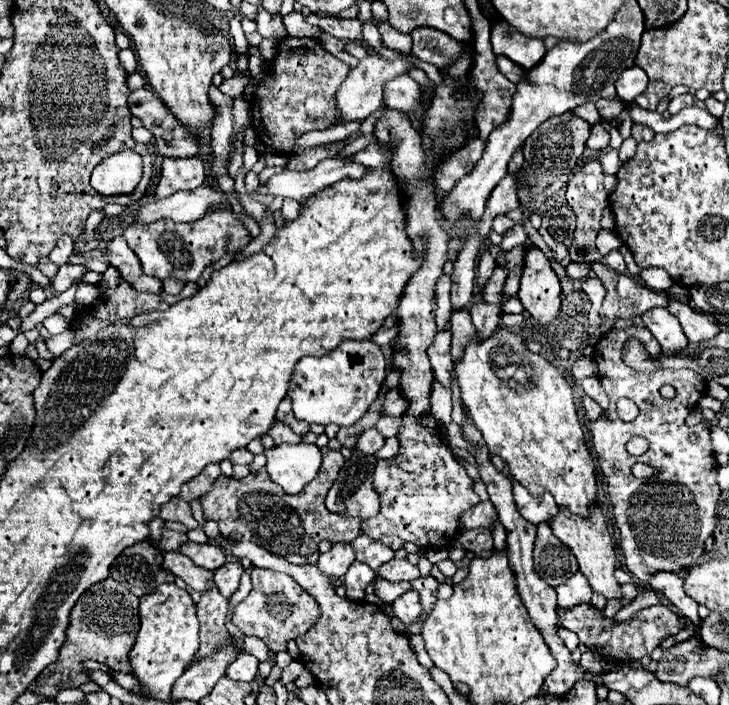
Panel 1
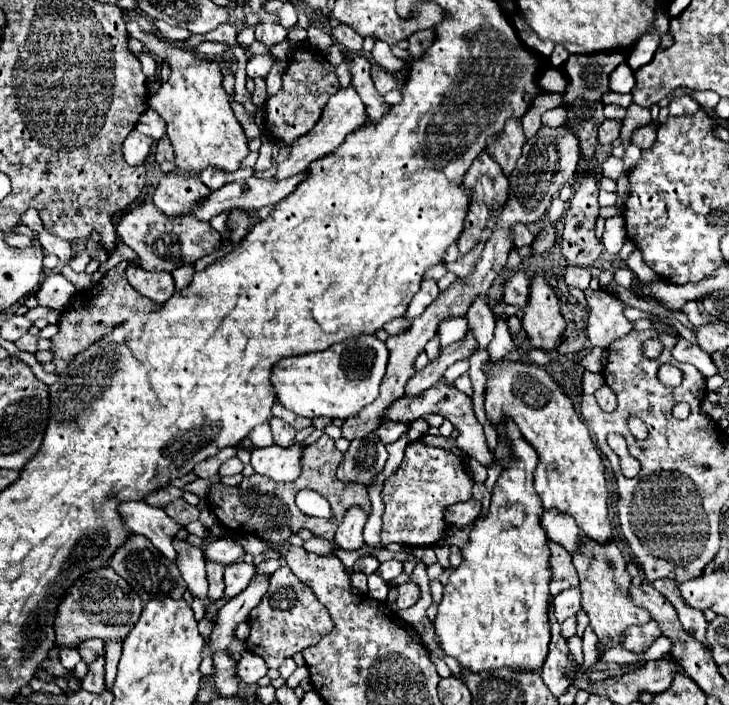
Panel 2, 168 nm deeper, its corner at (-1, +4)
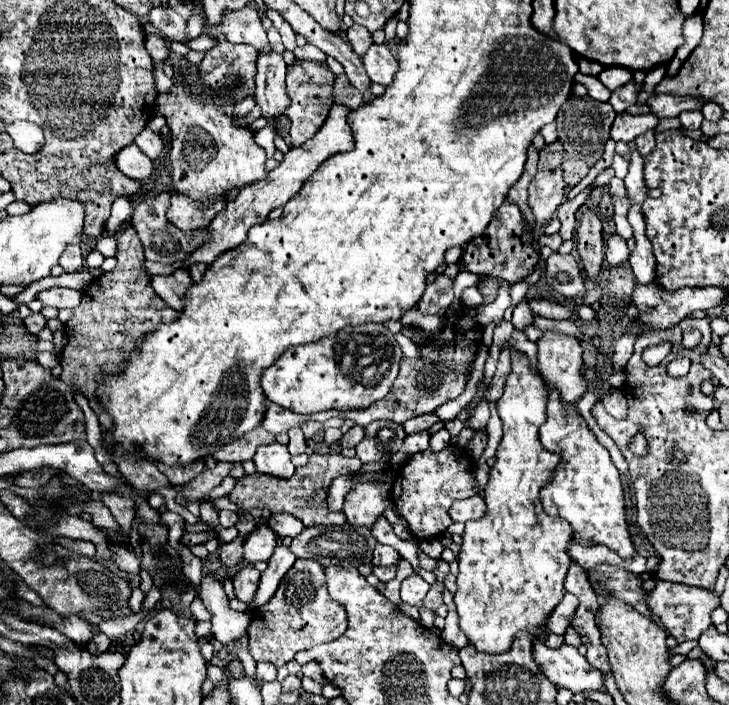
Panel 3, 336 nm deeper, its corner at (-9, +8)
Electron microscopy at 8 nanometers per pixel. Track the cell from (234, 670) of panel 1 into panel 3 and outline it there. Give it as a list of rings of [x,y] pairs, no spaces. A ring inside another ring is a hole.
[[[258,664],[258,680],[274,682],[276,680],[276,666],[274,664]]]

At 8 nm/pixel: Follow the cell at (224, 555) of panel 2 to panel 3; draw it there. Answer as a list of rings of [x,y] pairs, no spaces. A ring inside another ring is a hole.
[[[268,524],[258,526],[244,542],[244,560],[246,562],[270,560],[276,548],[276,542],[278,542],[278,534]]]

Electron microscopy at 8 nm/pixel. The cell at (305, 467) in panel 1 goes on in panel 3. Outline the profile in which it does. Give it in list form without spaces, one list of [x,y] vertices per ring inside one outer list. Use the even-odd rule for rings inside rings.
[[[270,444],[270,446],[260,446],[252,458],[256,472],[262,474],[272,474],[278,478],[290,478],[294,474],[294,464],[290,460],[290,452],[282,444]]]

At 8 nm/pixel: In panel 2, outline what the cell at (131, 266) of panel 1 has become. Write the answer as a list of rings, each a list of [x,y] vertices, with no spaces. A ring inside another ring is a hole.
[[[128,264],[126,278],[134,290],[160,304],[174,294],[174,280],[168,272],[148,272],[136,264]]]

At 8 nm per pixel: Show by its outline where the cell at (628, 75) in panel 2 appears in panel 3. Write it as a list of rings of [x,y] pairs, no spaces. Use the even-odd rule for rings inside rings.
[[[604,68],[602,74],[598,76],[598,80],[610,90],[614,92],[616,88],[624,86],[628,80],[632,80],[632,72],[628,72],[626,68]]]

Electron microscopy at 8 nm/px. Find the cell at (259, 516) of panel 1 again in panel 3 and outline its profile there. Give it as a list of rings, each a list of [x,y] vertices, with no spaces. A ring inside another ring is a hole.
[[[312,454],[310,462],[304,468],[296,468],[296,472],[292,474],[292,478],[284,480],[284,478],[276,478],[270,474],[250,474],[244,476],[236,482],[236,486],[232,488],[232,492],[228,494],[228,498],[238,504],[242,510],[252,510],[258,506],[270,508],[274,514],[276,512],[288,512],[294,514],[296,518],[300,518],[306,526],[314,526],[314,524],[344,524],[346,516],[340,514],[332,514],[328,510],[326,504],[326,490],[330,486],[330,482],[338,476],[344,474],[356,474],[362,468],[362,462],[358,458],[346,458],[342,454],[328,454],[328,456],[320,456],[320,454]]]

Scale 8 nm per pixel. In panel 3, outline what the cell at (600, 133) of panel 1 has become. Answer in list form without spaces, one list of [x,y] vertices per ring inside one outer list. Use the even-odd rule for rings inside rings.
[[[618,114],[614,124],[612,124],[612,130],[610,130],[610,138],[614,142],[622,140],[622,142],[632,142],[636,136],[644,134],[646,130],[652,130],[656,128],[658,124],[658,118],[654,114],[642,114],[642,116],[632,116],[632,114]]]

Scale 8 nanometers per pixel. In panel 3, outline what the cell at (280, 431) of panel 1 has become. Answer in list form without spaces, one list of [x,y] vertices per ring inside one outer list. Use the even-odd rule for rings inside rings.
[[[296,426],[296,428],[290,428],[290,430],[288,430],[288,436],[290,436],[288,450],[290,450],[290,454],[292,454],[292,456],[306,452],[306,438],[304,438],[304,434],[302,434],[300,426]]]

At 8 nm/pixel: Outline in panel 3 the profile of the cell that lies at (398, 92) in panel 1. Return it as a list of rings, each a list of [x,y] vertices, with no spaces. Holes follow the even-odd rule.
[[[372,44],[362,56],[362,62],[370,80],[382,86],[388,86],[392,82],[398,68],[398,60],[386,44]]]

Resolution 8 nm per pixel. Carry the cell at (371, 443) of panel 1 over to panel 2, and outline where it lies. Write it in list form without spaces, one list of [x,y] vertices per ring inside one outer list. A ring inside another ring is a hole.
[[[386,420],[380,428],[376,428],[376,436],[380,438],[382,444],[390,444],[390,442],[396,442],[406,430],[408,430],[408,424],[404,424],[404,422]]]

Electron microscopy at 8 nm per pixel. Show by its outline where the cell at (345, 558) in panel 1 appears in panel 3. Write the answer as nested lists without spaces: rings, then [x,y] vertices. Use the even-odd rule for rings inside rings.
[[[378,482],[356,484],[344,498],[344,514],[352,526],[374,526],[378,514],[382,514],[390,504],[390,488]]]

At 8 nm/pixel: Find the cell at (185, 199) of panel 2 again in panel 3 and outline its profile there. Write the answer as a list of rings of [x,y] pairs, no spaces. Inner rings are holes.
[[[174,192],[166,218],[176,228],[180,228],[186,236],[192,236],[196,230],[208,226],[212,216],[224,210],[224,204],[226,204],[224,200],[214,200],[212,204],[208,204],[206,210],[200,210],[200,204],[196,204],[194,200],[188,200],[188,196],[176,196]]]

